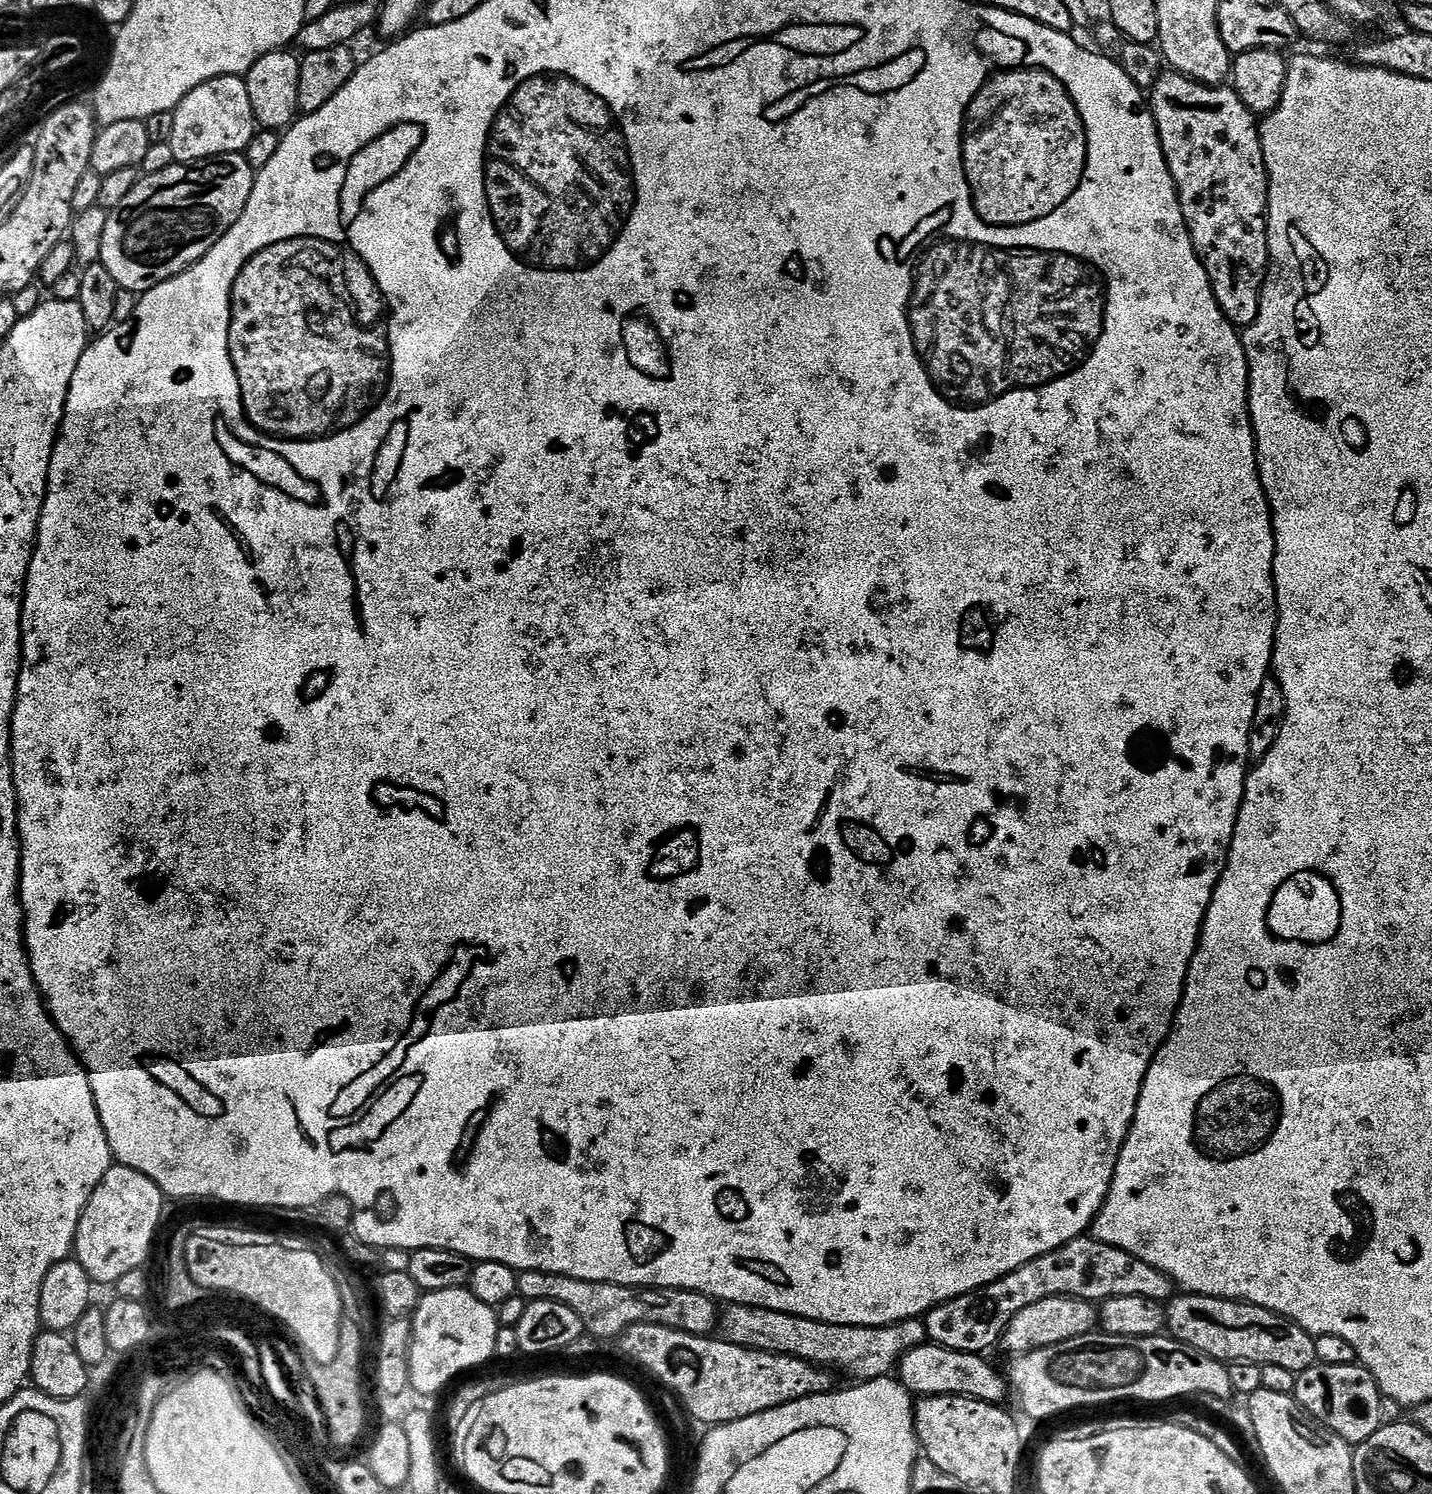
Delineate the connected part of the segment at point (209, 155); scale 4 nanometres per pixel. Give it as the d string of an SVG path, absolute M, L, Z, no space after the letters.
M219 76L210 82L202 82L202 86L194 86L171 113L170 119L172 129L166 136L166 143L174 150L178 164L199 164L201 160L212 160L215 156L244 152L258 131L244 76Z

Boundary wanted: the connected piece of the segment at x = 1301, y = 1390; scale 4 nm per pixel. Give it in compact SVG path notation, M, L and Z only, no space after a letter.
M1317 1362L1314 1367L1297 1375L1294 1395L1301 1408L1317 1424L1329 1428L1353 1446L1366 1442L1366 1438L1386 1423L1386 1397L1372 1371L1359 1362L1350 1366L1326 1366Z

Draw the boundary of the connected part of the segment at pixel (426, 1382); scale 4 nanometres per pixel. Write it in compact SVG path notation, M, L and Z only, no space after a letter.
M467 1287L421 1295L411 1322L410 1388L420 1396L438 1395L455 1376L471 1368L480 1368L488 1359L496 1356L496 1339L502 1327L497 1309L478 1302Z

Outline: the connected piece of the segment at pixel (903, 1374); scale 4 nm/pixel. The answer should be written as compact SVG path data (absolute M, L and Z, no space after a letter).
M929 1342L903 1357L898 1365L898 1376L907 1390L921 1397L962 1396L987 1404L1003 1405L1003 1400L1010 1396L1005 1373L1001 1369L999 1372L990 1361L984 1359L988 1358L979 1353L952 1351Z

